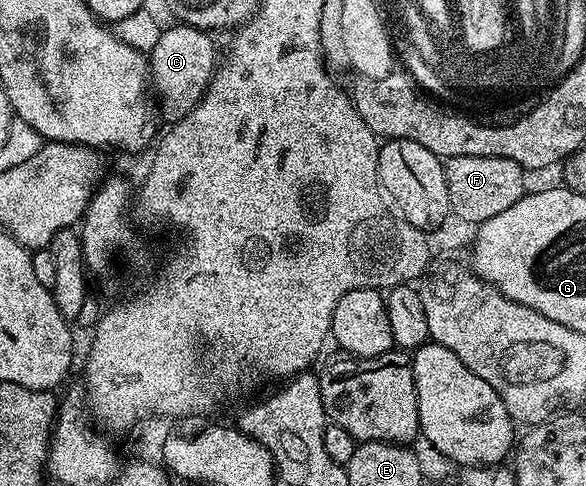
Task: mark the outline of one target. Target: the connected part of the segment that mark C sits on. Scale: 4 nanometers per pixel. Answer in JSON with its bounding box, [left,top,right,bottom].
[149,22,217,122]

